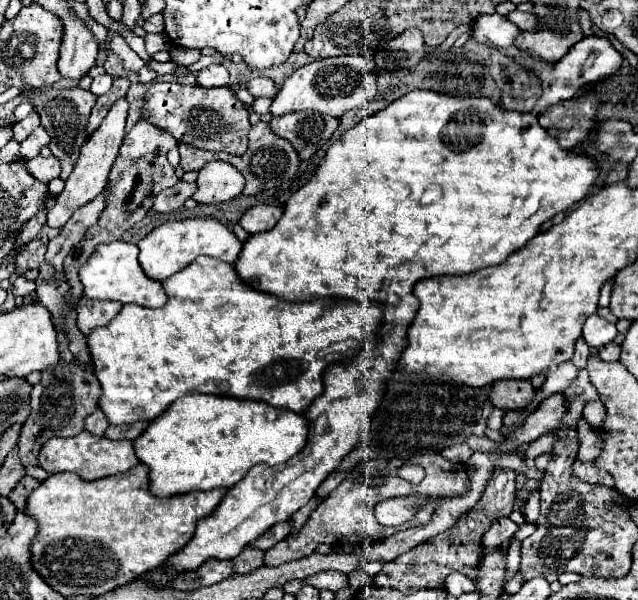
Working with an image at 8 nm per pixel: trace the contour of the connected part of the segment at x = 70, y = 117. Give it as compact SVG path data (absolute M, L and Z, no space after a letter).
M49 88L49 90L43 90L35 98L35 110L41 116L41 126L51 136L49 148L59 158L61 168L63 168L61 170L61 180L69 178L69 174L73 172L73 166L75 166L75 162L79 158L79 148L87 142L85 126L87 126L87 120L91 116L91 108L93 108L95 100L97 100L95 94L91 94L87 90L81 90L81 88L67 88L67 90Z

